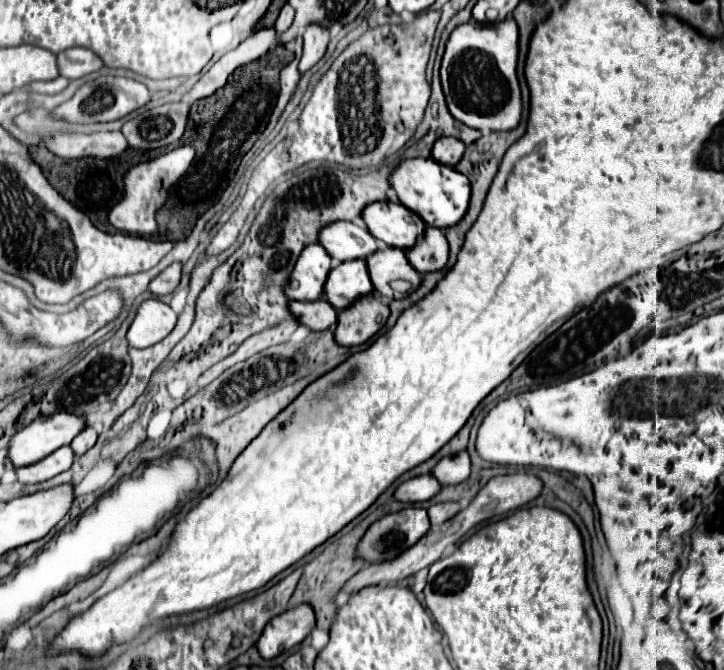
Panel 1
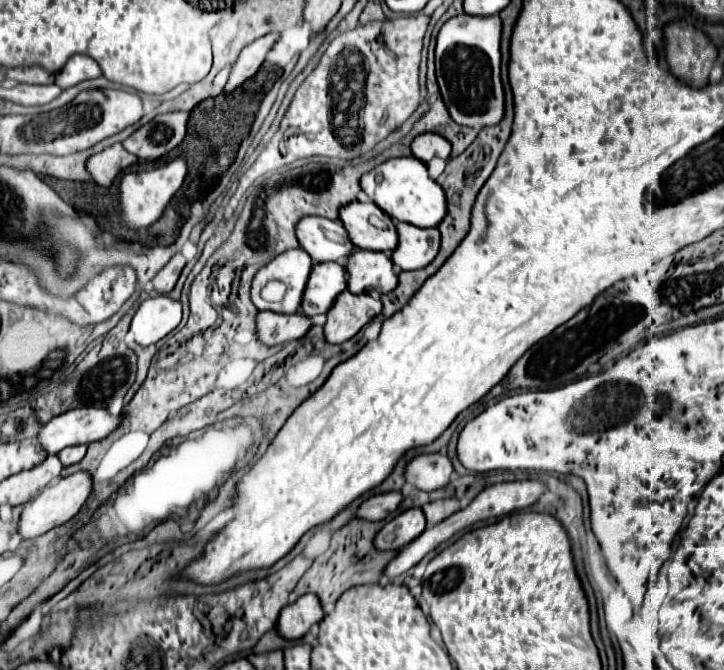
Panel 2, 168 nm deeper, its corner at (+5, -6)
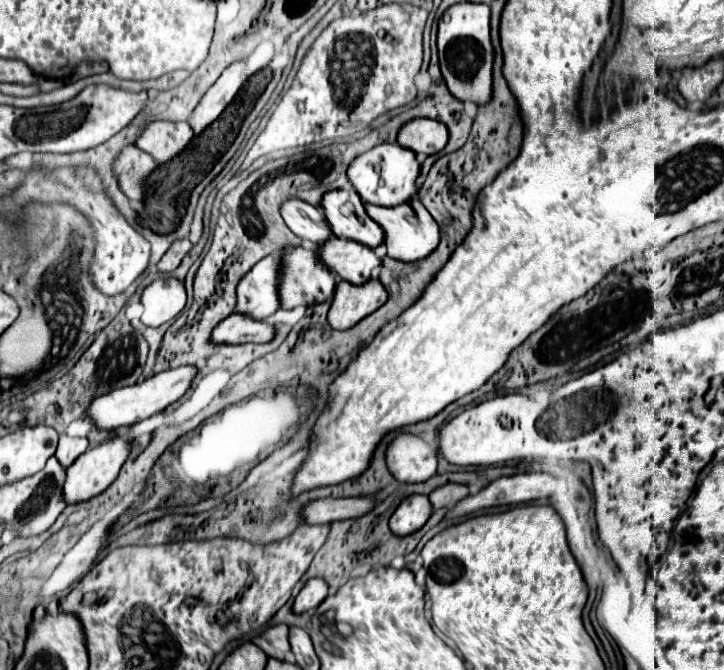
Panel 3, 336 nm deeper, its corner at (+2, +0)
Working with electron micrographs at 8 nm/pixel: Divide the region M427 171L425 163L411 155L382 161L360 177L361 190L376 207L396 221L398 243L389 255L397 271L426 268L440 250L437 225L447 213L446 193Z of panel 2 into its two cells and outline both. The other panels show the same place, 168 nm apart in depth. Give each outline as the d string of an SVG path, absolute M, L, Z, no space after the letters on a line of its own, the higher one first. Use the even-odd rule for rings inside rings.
M411 156L389 158L360 177L361 190L376 207L394 221L413 224L419 228L437 227L447 213L446 193L428 174L424 162Z
M396 221L398 243L390 258L397 271L414 271L426 268L440 250L440 233L437 227L419 228Z

